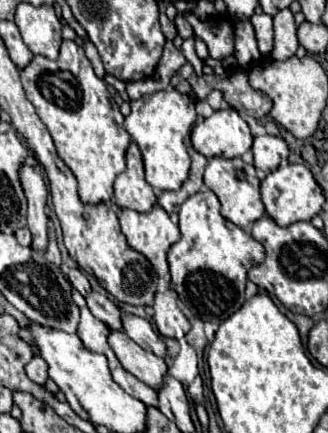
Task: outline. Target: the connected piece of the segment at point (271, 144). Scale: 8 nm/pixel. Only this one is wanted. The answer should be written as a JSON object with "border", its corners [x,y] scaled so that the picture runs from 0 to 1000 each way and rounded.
{"border":[[[838,312],[777,316],[765,349],[777,358],[777,386],[802,390],[814,400],[845,390],[857,367],[869,367],[881,358],[875,330],[857,316],[838,316]]]}

